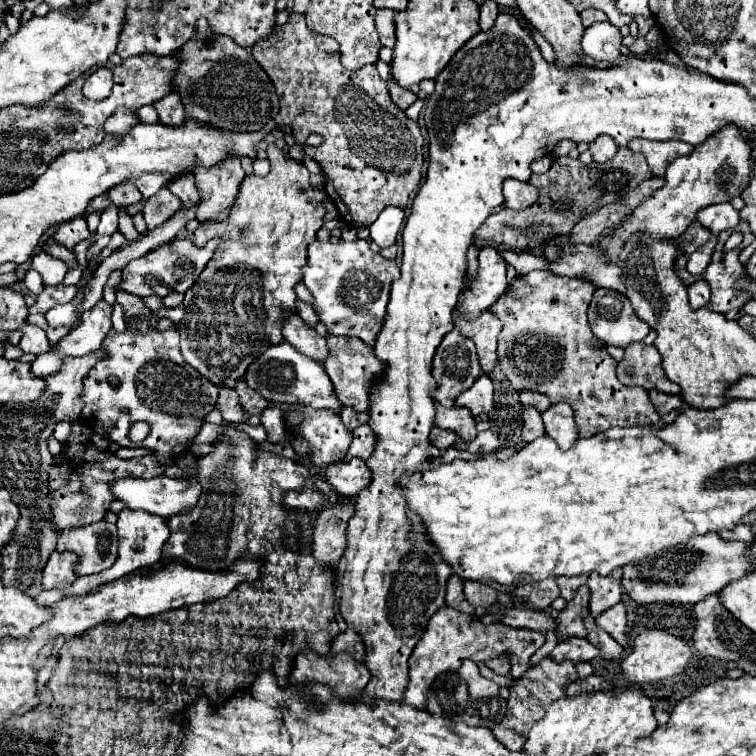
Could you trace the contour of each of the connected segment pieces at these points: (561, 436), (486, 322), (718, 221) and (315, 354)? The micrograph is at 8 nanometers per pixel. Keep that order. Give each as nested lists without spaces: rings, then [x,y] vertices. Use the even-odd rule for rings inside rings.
[[[556,403],[550,409],[542,413],[546,435],[552,437],[558,447],[570,449],[578,441],[578,425],[574,423],[574,411],[568,407],[568,403]]]
[[[454,311],[454,327],[476,343],[482,373],[490,375],[496,367],[496,337],[502,329],[498,317],[494,317],[490,311],[484,311],[476,321],[466,321],[460,319],[458,313]]]
[[[720,203],[720,205],[708,205],[708,207],[700,209],[696,219],[706,229],[710,229],[714,235],[718,235],[720,231],[734,229],[738,225],[738,221],[740,221],[740,215],[730,203]]]
[[[290,315],[282,327],[284,339],[304,353],[306,357],[314,359],[316,363],[324,363],[328,355],[328,343],[324,337],[320,337],[314,329],[310,329],[298,315]]]

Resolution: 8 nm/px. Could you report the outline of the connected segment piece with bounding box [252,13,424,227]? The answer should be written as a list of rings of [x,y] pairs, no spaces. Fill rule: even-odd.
[[[290,13],[284,25],[274,27],[274,31],[266,39],[258,39],[258,43],[254,43],[252,47],[252,55],[268,73],[280,97],[276,123],[288,123],[292,127],[296,143],[302,145],[304,153],[320,165],[326,175],[324,189],[336,205],[340,217],[354,227],[368,227],[388,205],[406,209],[410,195],[416,191],[422,179],[424,139],[418,123],[410,121],[406,113],[392,103],[388,83],[380,79],[376,67],[366,65],[354,73],[346,71],[340,63],[338,43],[330,37],[310,31],[302,13]],[[310,133],[322,135],[322,145],[308,147],[304,139]]]

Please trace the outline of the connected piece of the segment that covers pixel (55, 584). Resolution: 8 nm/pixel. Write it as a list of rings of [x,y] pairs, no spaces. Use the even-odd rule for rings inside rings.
[[[54,551],[44,567],[44,589],[64,589],[76,581],[76,563],[78,557],[74,553],[58,553]]]

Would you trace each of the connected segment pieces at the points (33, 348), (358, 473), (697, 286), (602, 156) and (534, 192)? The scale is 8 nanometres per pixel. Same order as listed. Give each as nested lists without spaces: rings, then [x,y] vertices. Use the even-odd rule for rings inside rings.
[[[24,323],[24,325],[22,325],[22,333],[24,333],[24,337],[20,339],[20,345],[18,345],[18,347],[20,347],[24,353],[42,355],[42,353],[50,351],[48,337],[46,337],[46,333],[44,333],[40,327]]]
[[[362,459],[338,461],[326,467],[326,481],[338,495],[358,495],[370,483],[370,469]]]
[[[696,281],[688,287],[688,299],[690,299],[690,307],[700,309],[704,305],[708,305],[710,299],[710,287],[704,281]]]
[[[600,135],[594,143],[590,143],[590,153],[596,163],[606,163],[616,155],[616,151],[618,145],[614,145],[614,139],[610,139],[608,135]]]
[[[516,179],[504,181],[504,205],[510,209],[526,209],[530,203],[538,201],[538,189],[530,183],[520,183]]]

